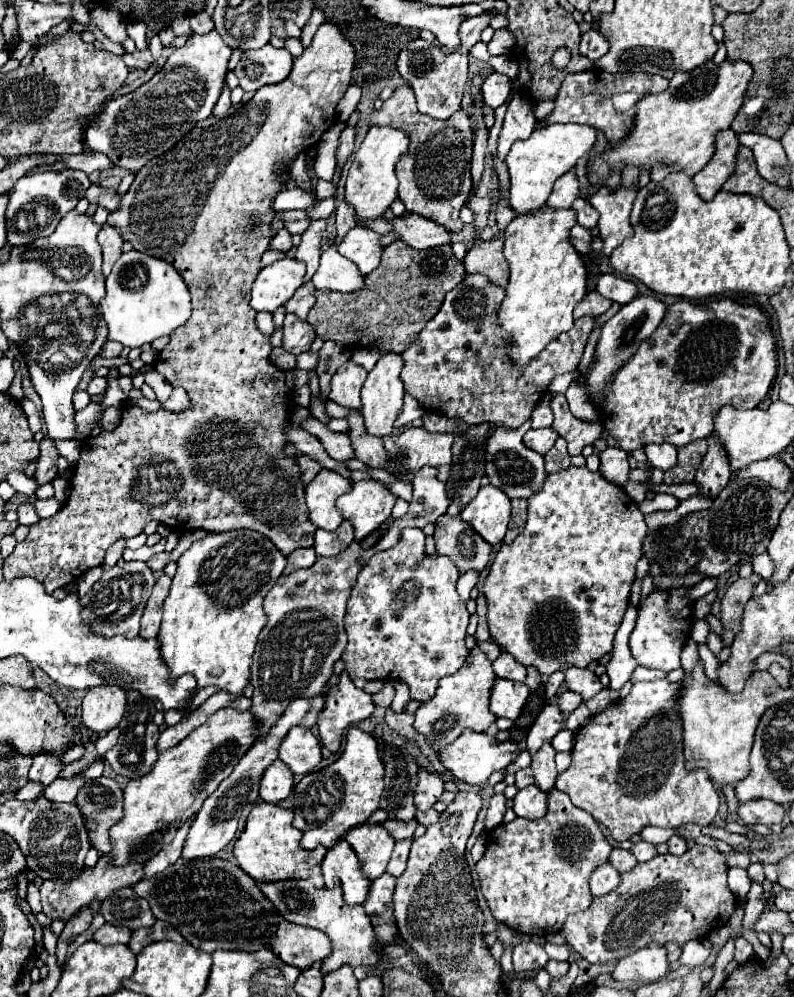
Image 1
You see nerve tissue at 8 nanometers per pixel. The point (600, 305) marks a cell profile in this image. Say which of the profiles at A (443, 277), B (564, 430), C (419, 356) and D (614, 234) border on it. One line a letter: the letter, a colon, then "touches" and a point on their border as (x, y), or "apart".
A: apart
B: apart
C: touches (585, 316)
D: apart

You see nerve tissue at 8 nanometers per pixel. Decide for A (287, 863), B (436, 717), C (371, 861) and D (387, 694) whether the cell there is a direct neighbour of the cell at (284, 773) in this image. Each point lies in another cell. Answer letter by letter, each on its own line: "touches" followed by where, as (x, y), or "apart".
A: touches (268, 801)
B: apart
C: apart
D: apart

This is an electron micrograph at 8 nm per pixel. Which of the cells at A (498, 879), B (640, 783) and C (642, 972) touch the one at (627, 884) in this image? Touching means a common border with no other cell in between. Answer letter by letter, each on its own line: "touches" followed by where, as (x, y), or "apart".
A: touches (575, 913)
B: apart
C: touches (639, 949)

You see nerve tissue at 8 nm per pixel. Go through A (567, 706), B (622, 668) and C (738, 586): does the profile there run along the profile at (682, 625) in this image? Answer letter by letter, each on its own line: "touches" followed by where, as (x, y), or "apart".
A: apart
B: touches (629, 638)
C: apart

